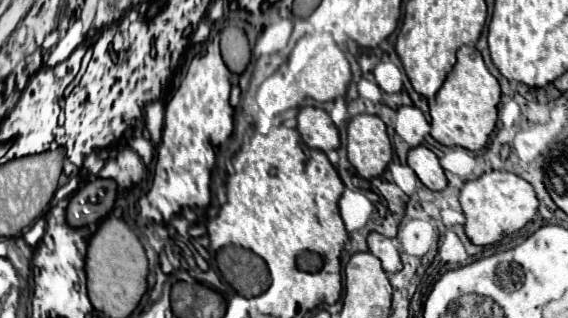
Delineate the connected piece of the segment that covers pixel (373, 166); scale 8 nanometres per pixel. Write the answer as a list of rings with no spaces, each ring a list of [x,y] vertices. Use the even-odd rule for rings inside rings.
[[[356,115],[348,125],[348,159],[364,179],[384,173],[392,161],[386,125],[376,115]]]

